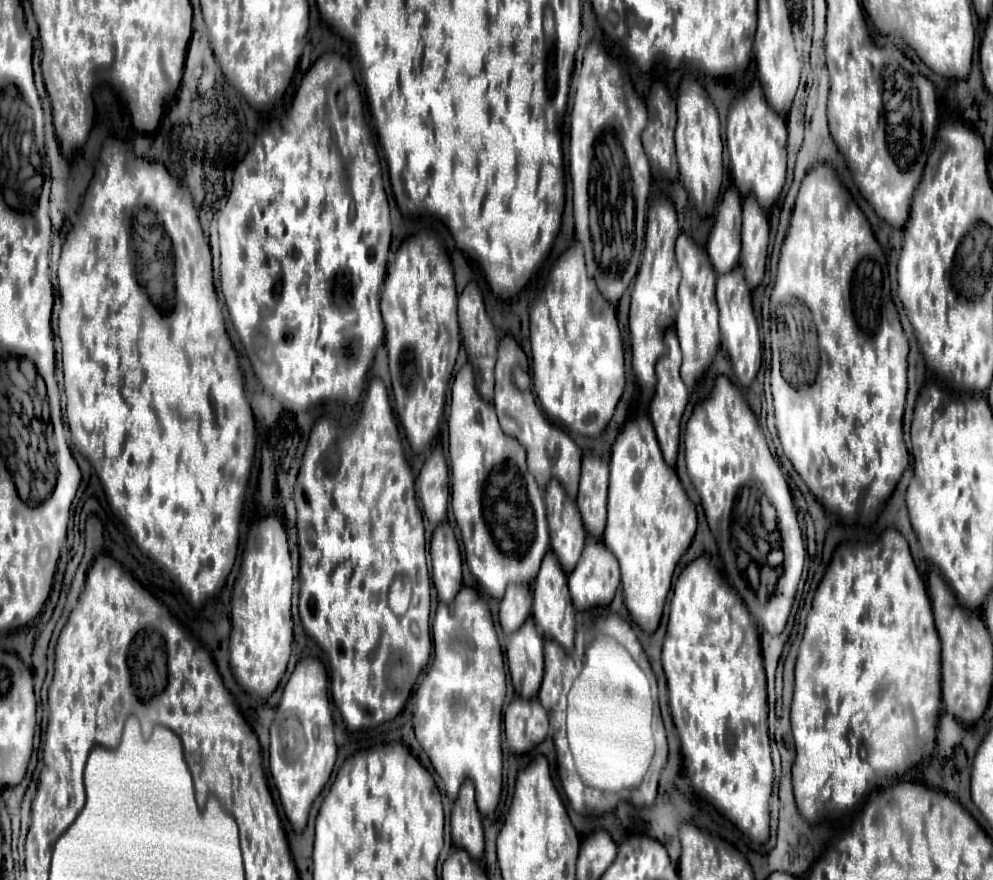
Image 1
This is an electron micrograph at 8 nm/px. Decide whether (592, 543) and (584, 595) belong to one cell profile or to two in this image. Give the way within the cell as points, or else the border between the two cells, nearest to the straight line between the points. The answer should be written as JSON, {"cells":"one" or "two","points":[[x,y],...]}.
{"cells":"one","points":[[580,590]]}

